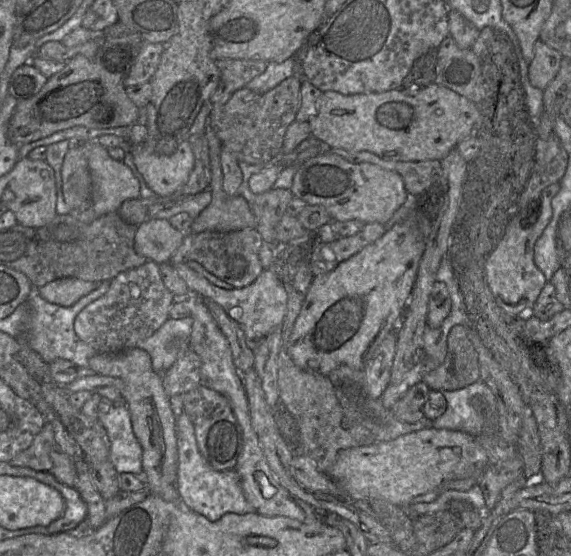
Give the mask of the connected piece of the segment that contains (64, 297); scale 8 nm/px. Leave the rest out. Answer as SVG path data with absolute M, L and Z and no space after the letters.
M70 277L61 278L40 287L38 292L50 303L69 307L95 290L99 286L99 283Z

